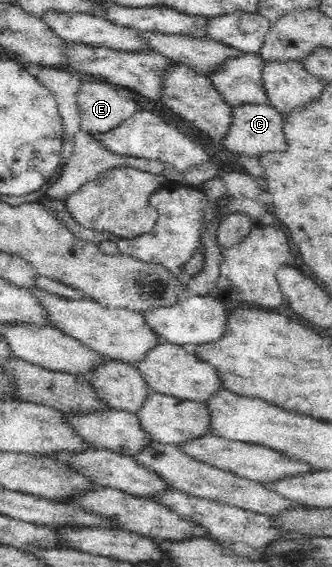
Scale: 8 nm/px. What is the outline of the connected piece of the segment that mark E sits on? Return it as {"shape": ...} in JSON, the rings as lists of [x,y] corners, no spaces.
{"shape":[[[84,80],[77,95],[81,130],[106,133],[122,125],[136,111],[136,101],[119,87]]]}

